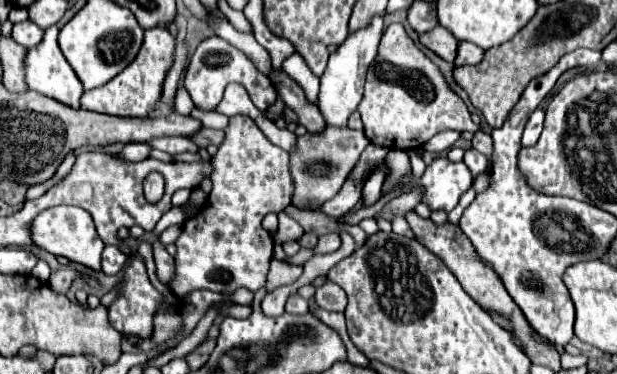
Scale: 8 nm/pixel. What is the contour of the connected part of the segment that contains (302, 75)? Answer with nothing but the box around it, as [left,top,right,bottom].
[283,53,319,105]

